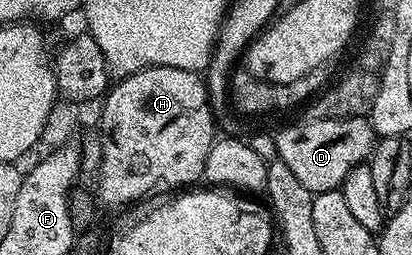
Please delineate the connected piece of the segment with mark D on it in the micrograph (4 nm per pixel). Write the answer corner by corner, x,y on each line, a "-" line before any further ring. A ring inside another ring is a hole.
364,116
359,118
302,120
302,122
294,123
293,126
284,126
280,131
276,130
274,135
277,159
285,162
290,171
294,172
295,178
299,179
299,183
308,188
312,195
340,190
347,174
371,155
374,143
378,138
376,131
372,129
371,121

